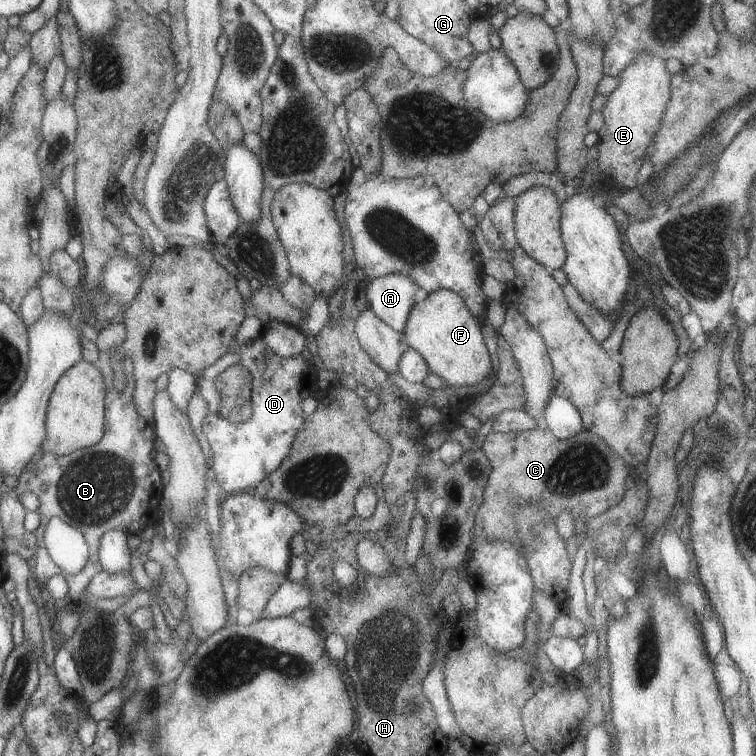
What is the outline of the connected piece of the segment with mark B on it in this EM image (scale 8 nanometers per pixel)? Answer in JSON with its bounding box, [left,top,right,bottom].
[17,320,161,606]

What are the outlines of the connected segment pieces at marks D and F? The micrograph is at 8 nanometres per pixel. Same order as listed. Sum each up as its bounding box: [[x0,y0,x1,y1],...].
[[196,338,317,496],[402,289,489,386]]

